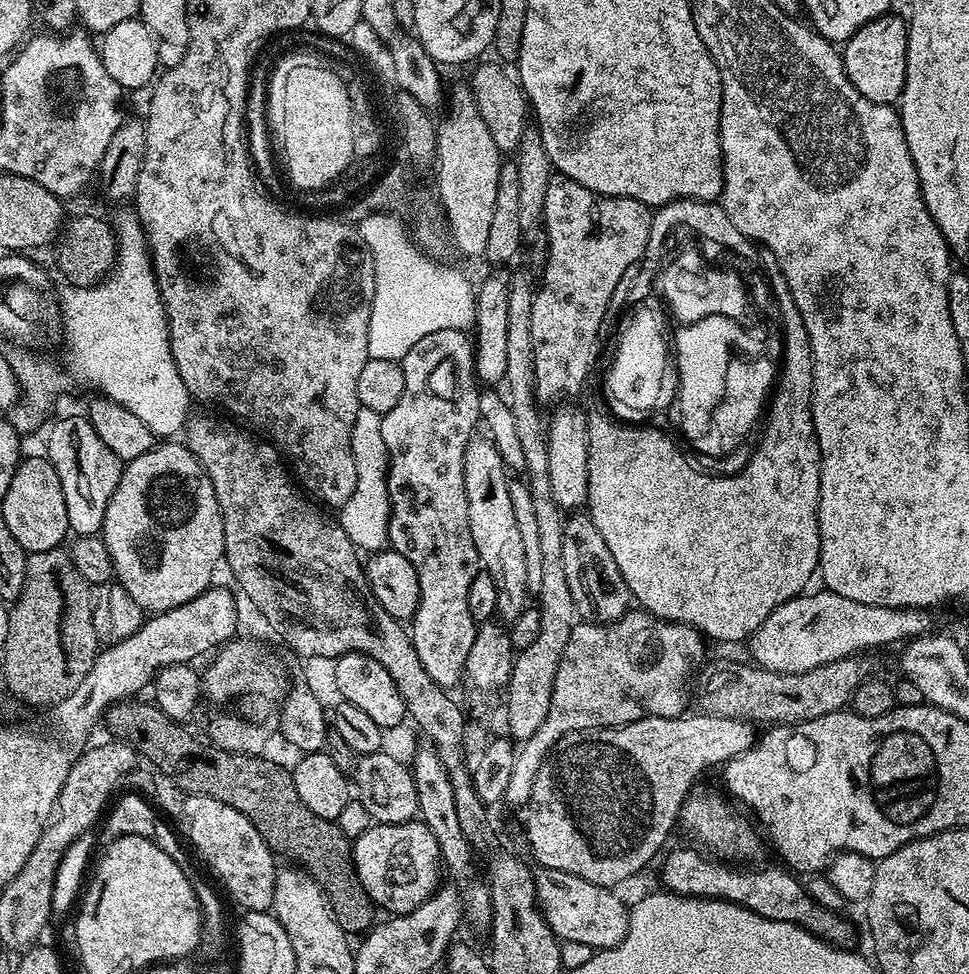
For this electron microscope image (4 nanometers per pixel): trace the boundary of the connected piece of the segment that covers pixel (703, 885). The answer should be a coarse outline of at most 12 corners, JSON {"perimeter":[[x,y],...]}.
{"perimeter":[[699,847],[663,857],[679,896],[728,900],[851,945],[852,924],[815,904],[791,871],[735,872]]}

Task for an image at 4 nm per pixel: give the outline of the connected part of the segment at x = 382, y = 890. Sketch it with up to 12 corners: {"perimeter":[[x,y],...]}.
{"perimeter":[[419,819],[373,823],[352,844],[373,905],[404,916],[442,878]]}

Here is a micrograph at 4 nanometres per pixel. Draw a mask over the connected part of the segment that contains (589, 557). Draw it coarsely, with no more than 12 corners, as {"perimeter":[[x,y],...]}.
{"perimeter":[[587,514],[563,523],[579,615],[622,619],[632,592]]}

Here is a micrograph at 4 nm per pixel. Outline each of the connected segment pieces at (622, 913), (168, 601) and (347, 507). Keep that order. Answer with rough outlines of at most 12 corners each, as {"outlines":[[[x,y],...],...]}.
{"outlines":[[[537,867],[536,903],[557,940],[599,950],[626,938],[611,887]],[[187,443],[123,465],[102,529],[148,614],[213,583],[214,486]],[[360,407],[358,482],[338,519],[357,550],[388,544],[388,451],[381,413]]]}

